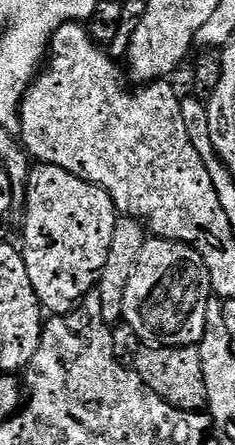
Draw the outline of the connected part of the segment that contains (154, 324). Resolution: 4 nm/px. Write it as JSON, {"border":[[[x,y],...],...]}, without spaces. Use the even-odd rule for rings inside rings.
{"border":[[[151,237],[141,249],[141,257],[137,257],[137,265],[129,277],[129,285],[125,285],[122,322],[128,323],[141,338],[151,339],[147,341],[158,341],[160,344],[176,347],[198,345],[205,333],[205,309],[211,298],[213,292],[207,266],[195,252],[195,248],[187,243],[178,243],[175,239]]]}

